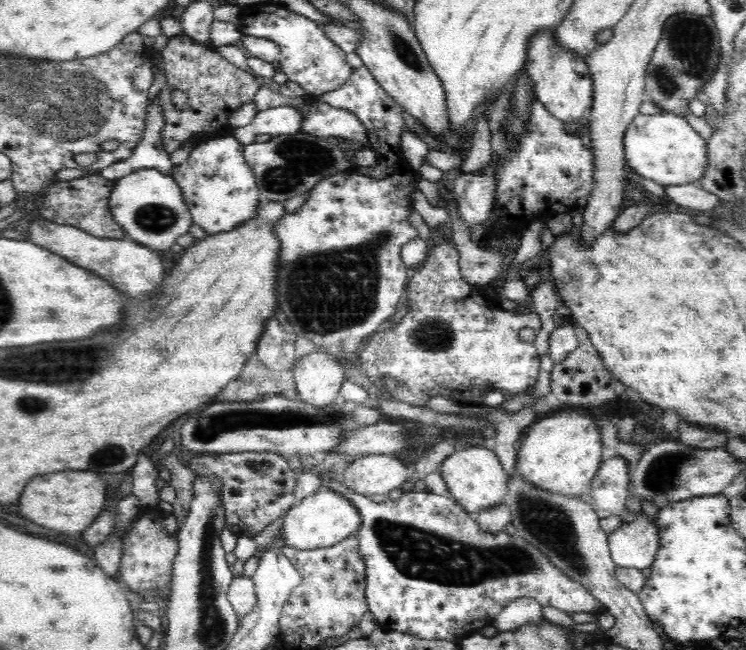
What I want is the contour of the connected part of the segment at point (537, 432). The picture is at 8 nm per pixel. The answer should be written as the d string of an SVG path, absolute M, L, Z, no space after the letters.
M584 410L542 416L529 427L524 444L517 451L515 471L528 484L560 496L587 497L592 479L602 464L600 432L592 416Z

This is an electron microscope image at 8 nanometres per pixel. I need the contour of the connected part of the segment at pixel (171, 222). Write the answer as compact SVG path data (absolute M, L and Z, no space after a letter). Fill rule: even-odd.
M141 168L116 180L111 189L110 212L118 226L122 227L127 238L150 247L152 250L166 250L194 225L190 207L182 198L182 189L178 187L172 175L166 175L156 168Z

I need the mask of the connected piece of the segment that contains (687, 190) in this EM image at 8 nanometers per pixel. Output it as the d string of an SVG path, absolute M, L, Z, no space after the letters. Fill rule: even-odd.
M697 182L663 186L666 196L678 206L694 210L710 210L720 204L720 198L704 190Z

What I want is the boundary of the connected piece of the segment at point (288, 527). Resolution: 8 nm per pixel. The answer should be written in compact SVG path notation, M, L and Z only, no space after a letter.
M321 488L318 492L298 501L282 517L283 544L290 548L329 547L354 535L361 526L361 515L356 505L345 496L340 496L328 488Z

